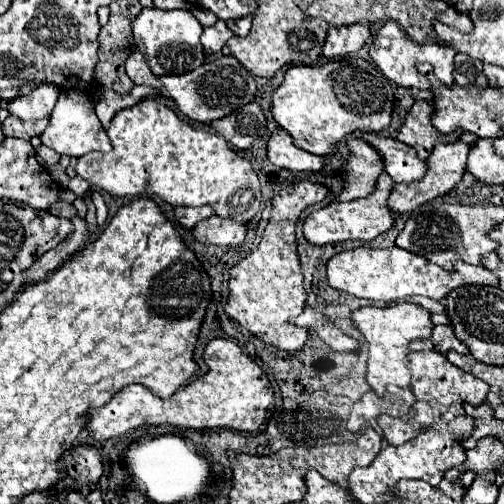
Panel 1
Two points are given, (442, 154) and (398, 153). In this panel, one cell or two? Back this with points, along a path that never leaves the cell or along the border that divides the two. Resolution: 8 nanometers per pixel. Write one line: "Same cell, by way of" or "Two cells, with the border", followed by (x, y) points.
Two cells, with the border (394, 183), (408, 183), (423, 180), (423, 177), (427, 172), (427, 166), (425, 165), (425, 162)

